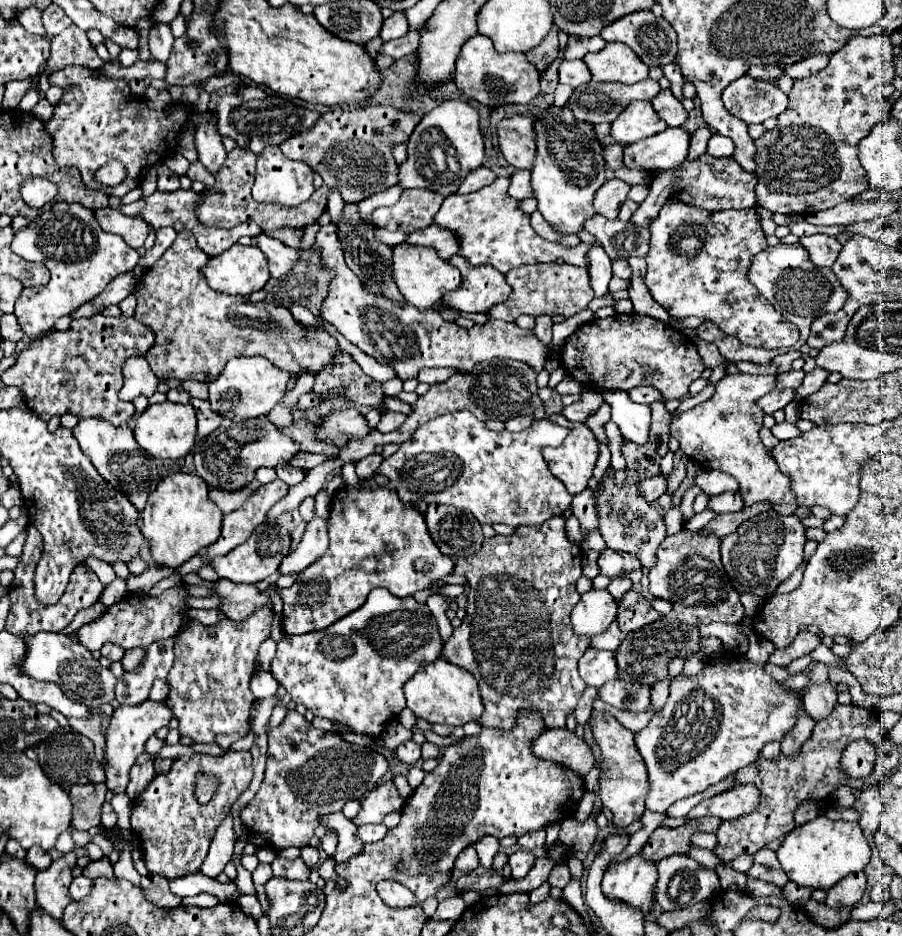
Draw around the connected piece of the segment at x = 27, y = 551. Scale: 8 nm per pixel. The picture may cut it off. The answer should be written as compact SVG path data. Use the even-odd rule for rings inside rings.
M28 526L28 538L26 538L26 544L24 544L24 552L20 556L20 562L18 562L16 570L14 570L14 580L8 588L12 606L10 606L10 614L8 614L8 620L6 620L6 630L12 632L12 634L18 634L18 636L20 634L36 634L40 630L48 630L48 632L64 630L80 610L94 606L98 602L102 590L104 590L104 584L96 578L96 574L80 564L70 574L64 596L56 604L42 604L36 598L36 590L34 590L34 572L36 572L38 560L42 558L42 552L44 552L44 540L40 538L40 534L34 526Z

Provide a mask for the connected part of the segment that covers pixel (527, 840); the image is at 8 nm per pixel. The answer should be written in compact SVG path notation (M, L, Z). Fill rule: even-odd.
M538 830L538 832L528 832L526 836L518 838L518 846L526 848L526 850L534 850L534 848L542 848L544 846L544 838L546 838L546 830Z

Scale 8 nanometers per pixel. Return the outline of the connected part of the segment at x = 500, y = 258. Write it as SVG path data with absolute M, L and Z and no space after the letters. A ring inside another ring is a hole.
M496 178L490 186L484 186L472 194L454 194L444 198L436 224L454 230L460 238L460 254L466 256L472 264L492 264L502 274L524 264L554 262L558 258L558 244L546 242L530 226L530 214L518 208L514 198L508 198L508 178Z

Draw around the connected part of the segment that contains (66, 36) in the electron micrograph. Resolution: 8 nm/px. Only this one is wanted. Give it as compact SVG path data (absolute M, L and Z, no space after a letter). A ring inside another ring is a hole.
M70 26L62 34L54 36L50 42L50 48L52 48L52 54L44 68L44 78L50 78L54 72L62 70L68 64L78 64L88 68L100 68L104 64L98 58L94 46L90 44L86 32L80 30L78 26Z

